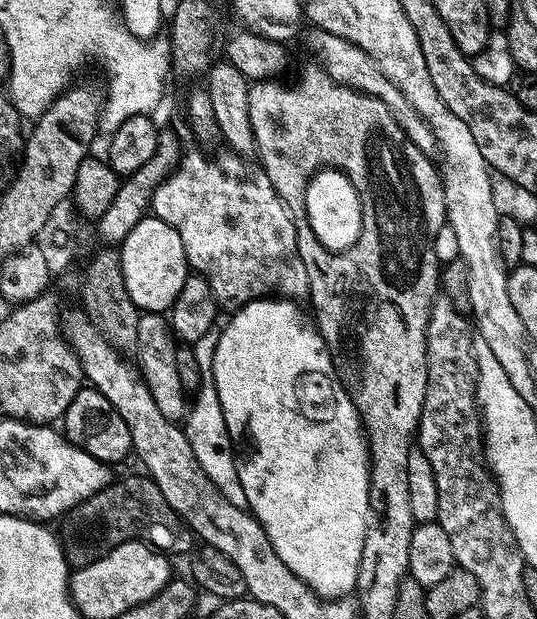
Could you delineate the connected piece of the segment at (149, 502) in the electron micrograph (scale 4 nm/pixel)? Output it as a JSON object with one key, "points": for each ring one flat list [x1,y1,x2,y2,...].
{"points":[[140,474,129,475,122,483,110,483,99,493,87,497,87,501,65,512,60,520,59,542,70,568,91,565,91,561,99,561,99,557,111,553,111,549,134,540,153,543,149,545,162,553,194,550,195,536,189,526,167,505,159,485,155,485,148,474]]}

